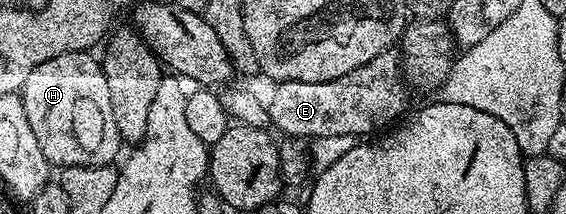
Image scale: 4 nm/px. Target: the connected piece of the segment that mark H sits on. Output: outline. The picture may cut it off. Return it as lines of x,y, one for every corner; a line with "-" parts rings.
88,52
54,56
54,60
38,64
38,68
26,76
26,84
19,92
26,120
30,122
30,128
34,128
34,136
38,139
38,148
42,148
42,156
46,156
53,167
110,166
117,161
116,153
122,147
118,126
114,124
114,108
110,108
110,84
106,84
103,65
97,59
95,62
92,56

